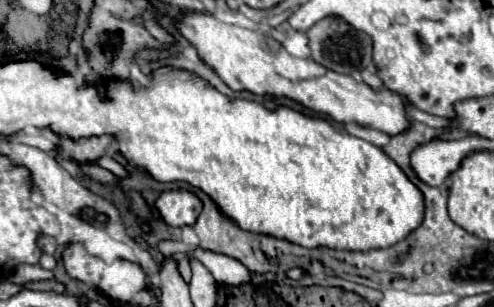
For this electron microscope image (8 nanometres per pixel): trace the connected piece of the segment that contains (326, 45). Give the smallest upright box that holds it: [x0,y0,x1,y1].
[306,17,372,73]

